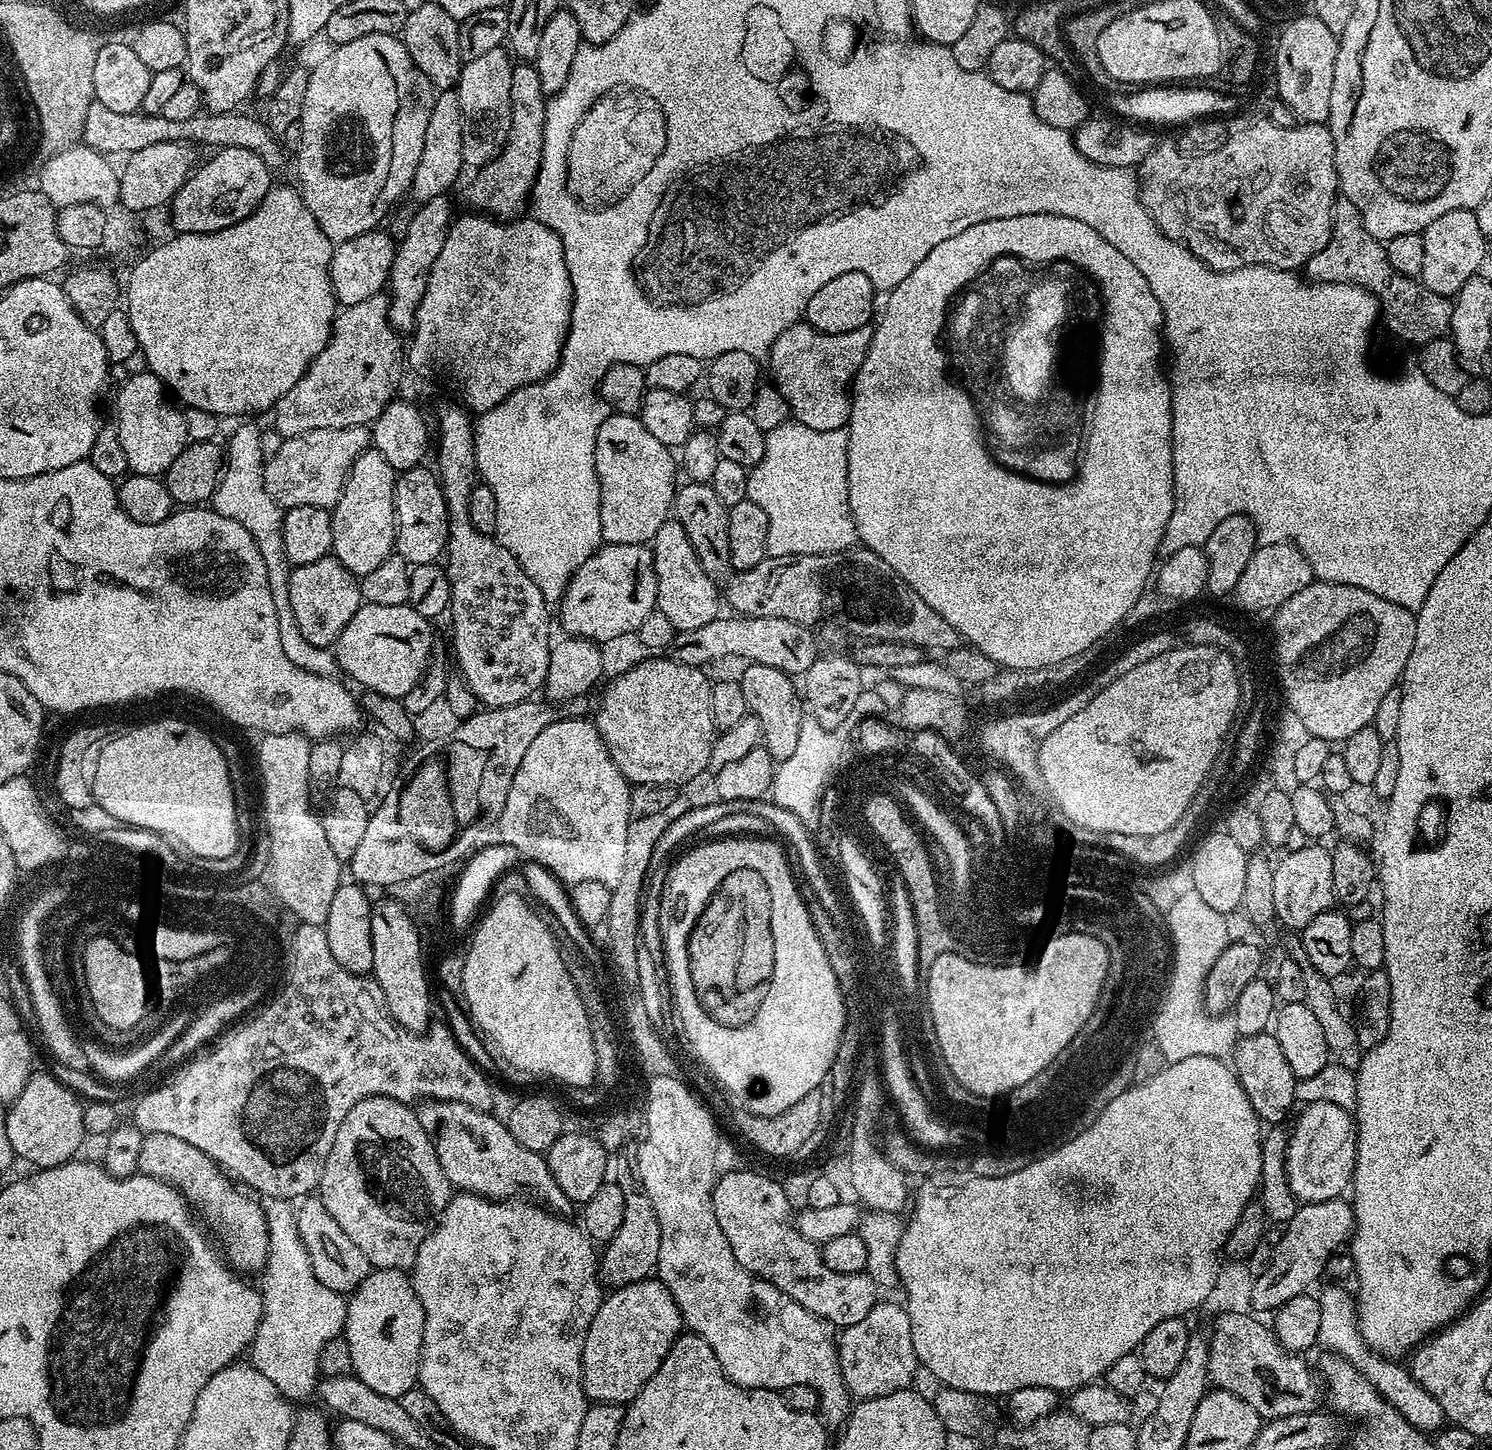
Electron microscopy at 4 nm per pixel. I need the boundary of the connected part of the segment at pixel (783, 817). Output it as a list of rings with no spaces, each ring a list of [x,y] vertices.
[[[761,798],[759,800],[717,800],[713,805],[710,806],[698,806],[697,808],[688,807],[686,810],[686,814],[682,814],[682,818],[674,818],[674,822],[670,822],[670,826],[666,826],[666,830],[662,834],[662,838],[658,838],[658,846],[654,846],[654,854],[652,855],[652,863],[651,866],[646,870],[646,874],[644,875],[644,894],[642,897],[642,903],[640,906],[640,939],[646,942],[646,947],[649,948],[650,952],[664,952],[664,943],[662,942],[662,938],[656,940],[656,936],[648,936],[648,928],[660,928],[660,899],[662,898],[662,890],[664,889],[665,877],[662,875],[662,868],[660,872],[659,864],[662,859],[666,856],[670,855],[672,851],[675,850],[676,846],[683,842],[684,839],[694,836],[698,834],[701,829],[706,826],[710,826],[710,822],[715,822],[720,820],[723,817],[728,816],[729,814],[751,814],[756,816],[757,818],[766,818],[766,822],[770,822],[770,826],[774,826],[774,830],[781,837],[784,835],[788,840],[788,844],[790,845],[791,851],[795,854],[796,857],[800,857],[800,860],[804,864],[804,866],[812,866],[815,865],[816,860],[816,852],[810,852],[810,846],[808,843],[802,844],[800,846],[800,836],[798,834],[802,834],[802,822],[798,822],[798,818],[794,818],[794,814],[790,814],[790,810],[782,810],[782,806],[778,806],[777,804],[772,803],[771,799]]]

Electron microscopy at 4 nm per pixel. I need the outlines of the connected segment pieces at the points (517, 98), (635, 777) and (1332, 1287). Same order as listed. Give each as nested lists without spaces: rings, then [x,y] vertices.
[[[520,62],[510,74],[510,134],[497,156],[475,173],[468,188],[468,200],[475,211],[505,222],[525,215],[532,199],[532,187],[542,166],[542,142],[546,126],[548,97],[542,90],[535,63]]]
[[[673,658],[644,659],[648,660],[607,681],[609,684],[604,692],[604,705],[595,709],[594,723],[614,766],[618,766],[629,785],[660,783],[683,786],[688,779],[707,769],[712,747],[716,745],[718,733],[714,718],[710,718],[713,681],[708,680],[703,667],[680,664]]]
[[[1328,1284],[1318,1292],[1318,1299],[1322,1316],[1316,1335],[1319,1347],[1324,1347],[1331,1355],[1350,1361],[1377,1388],[1382,1398],[1386,1398],[1386,1402],[1390,1402],[1390,1406],[1394,1406],[1394,1410],[1398,1410],[1398,1414],[1402,1414],[1402,1418],[1406,1418],[1406,1422],[1410,1422],[1410,1426],[1419,1432],[1435,1434],[1445,1427],[1446,1417],[1442,1406],[1438,1406],[1438,1398],[1434,1398],[1434,1394],[1430,1394],[1413,1379],[1411,1371],[1405,1365],[1404,1368],[1400,1365],[1403,1363],[1381,1356],[1368,1347],[1360,1333],[1360,1320],[1356,1317],[1353,1293],[1349,1289],[1347,1292],[1340,1284]]]

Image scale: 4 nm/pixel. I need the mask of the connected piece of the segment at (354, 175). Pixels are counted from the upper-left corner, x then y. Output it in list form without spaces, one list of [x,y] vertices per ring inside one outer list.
[[[366,34],[366,38],[358,38],[354,42],[335,45],[329,56],[324,56],[317,62],[316,68],[310,71],[310,86],[306,90],[306,98],[302,101],[302,146],[295,149],[296,176],[300,179],[298,191],[310,214],[314,214],[316,224],[322,226],[322,234],[333,245],[346,242],[350,238],[358,238],[358,234],[379,229],[385,223],[388,212],[411,189],[414,170],[418,170],[418,158],[422,158],[422,142],[426,138],[426,125],[430,122],[430,110],[434,99],[432,83],[414,66],[410,54],[406,50],[403,39],[399,35]]]

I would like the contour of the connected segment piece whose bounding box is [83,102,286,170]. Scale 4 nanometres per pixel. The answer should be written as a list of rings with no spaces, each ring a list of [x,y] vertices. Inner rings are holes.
[[[93,103],[90,110],[86,114],[86,126],[84,127],[83,143],[87,145],[91,151],[97,154],[105,154],[116,156],[127,154],[129,152],[137,152],[146,146],[155,146],[158,142],[178,142],[179,144],[190,144],[193,146],[201,146],[200,144],[209,144],[212,150],[221,148],[241,148],[242,150],[250,150],[254,154],[258,154],[258,158],[262,158],[266,162],[266,166],[270,170],[277,170],[284,164],[284,155],[286,149],[282,143],[281,137],[275,136],[268,129],[267,123],[263,119],[255,120],[252,116],[243,116],[243,111],[235,112],[209,112],[201,111],[190,118],[166,118],[163,114],[145,114],[143,111],[131,112],[130,114],[117,114],[114,110],[109,110],[107,106]]]

